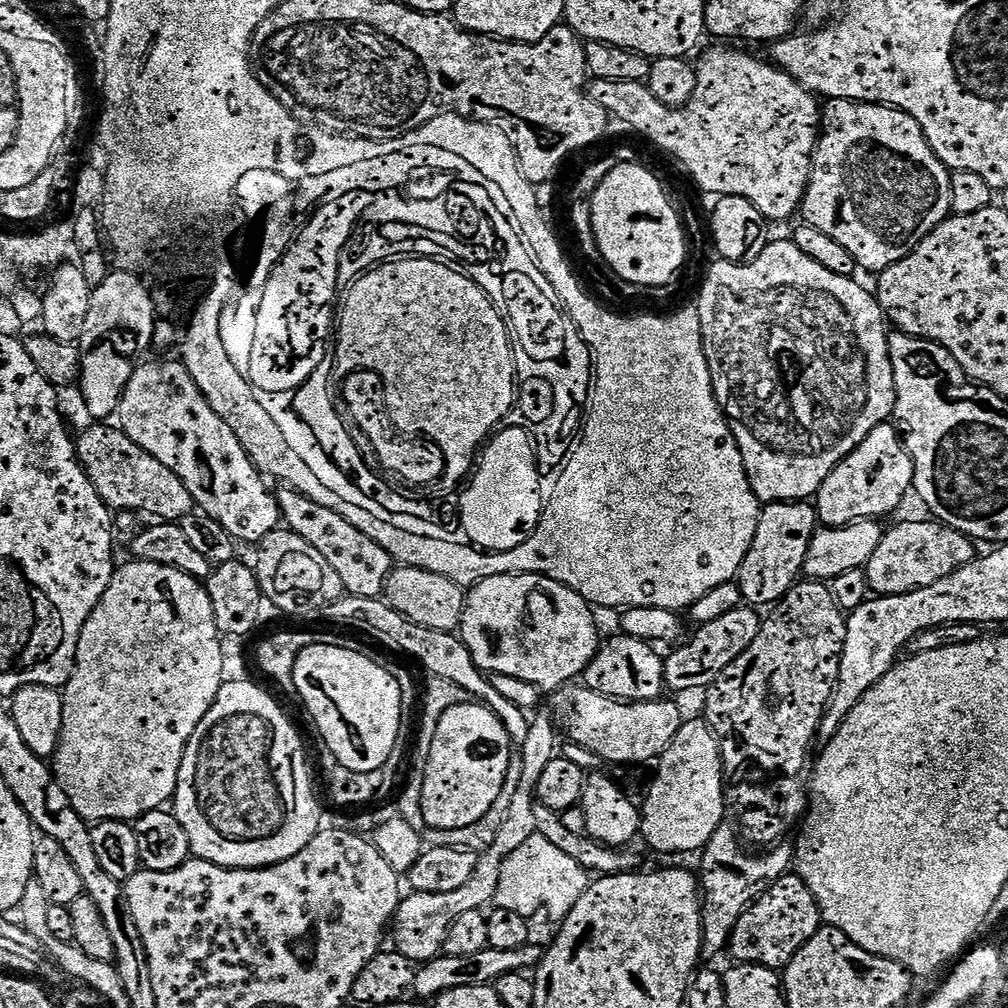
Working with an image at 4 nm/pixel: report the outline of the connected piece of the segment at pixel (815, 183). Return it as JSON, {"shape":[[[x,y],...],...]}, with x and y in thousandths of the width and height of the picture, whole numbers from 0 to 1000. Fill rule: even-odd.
{"shape":[[[826,99],[816,108],[815,130],[806,169],[806,180],[802,183],[802,191],[798,194],[796,203],[796,214],[799,214],[801,221],[807,226],[815,228],[815,232],[823,232],[833,244],[838,246],[843,253],[848,256],[850,263],[854,267],[862,266],[866,272],[878,270],[883,264],[887,264],[891,259],[897,258],[903,251],[913,245],[913,241],[929,227],[935,219],[945,213],[944,209],[944,171],[933,160],[931,153],[923,145],[923,141],[918,137],[917,130],[911,125],[911,121],[891,107],[882,107],[876,103],[855,103],[847,99]],[[833,202],[841,202],[841,222],[837,230],[841,234],[833,231]]]}

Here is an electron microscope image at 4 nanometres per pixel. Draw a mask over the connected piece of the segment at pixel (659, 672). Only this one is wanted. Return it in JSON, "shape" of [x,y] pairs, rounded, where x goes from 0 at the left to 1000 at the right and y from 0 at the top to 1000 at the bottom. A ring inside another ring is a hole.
{"shape":[[[612,629],[596,638],[594,646],[585,658],[579,663],[577,675],[582,682],[587,683],[598,690],[608,690],[611,694],[621,694],[624,696],[647,696],[658,691],[661,685],[660,654],[648,644],[650,643],[644,636],[630,634],[627,631]]]}

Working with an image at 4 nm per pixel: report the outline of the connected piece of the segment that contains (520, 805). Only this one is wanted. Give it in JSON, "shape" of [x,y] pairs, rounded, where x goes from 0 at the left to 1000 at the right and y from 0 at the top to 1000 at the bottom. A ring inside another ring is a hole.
{"shape":[[[528,710],[522,732],[514,742],[514,757],[518,760],[518,776],[514,776],[514,784],[510,784],[510,796],[506,796],[506,804],[498,814],[498,823],[494,831],[480,845],[475,846],[472,854],[472,866],[458,879],[458,883],[450,883],[442,887],[427,887],[426,885],[409,885],[402,888],[393,901],[391,922],[393,921],[392,943],[398,944],[404,952],[424,954],[440,944],[440,936],[446,927],[448,916],[458,907],[466,903],[480,903],[491,894],[494,875],[498,871],[498,859],[506,847],[518,839],[518,835],[533,828],[533,813],[531,804],[534,801],[532,781],[538,772],[538,764],[553,753],[552,737],[556,734],[552,728],[552,718],[544,710]]]}

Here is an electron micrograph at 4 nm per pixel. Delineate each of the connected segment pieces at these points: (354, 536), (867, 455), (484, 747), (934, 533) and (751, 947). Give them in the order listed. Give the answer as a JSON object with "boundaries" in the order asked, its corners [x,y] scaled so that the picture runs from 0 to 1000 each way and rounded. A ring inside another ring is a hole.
{"boundaries":[[[[279,483],[276,488],[278,511],[284,519],[285,527],[296,530],[308,538],[331,562],[331,566],[339,573],[342,586],[347,591],[359,593],[377,593],[382,590],[385,572],[391,566],[391,557],[387,549],[371,534],[359,530],[355,522],[351,522],[342,512],[324,505],[315,498],[304,494],[291,484]]],[[[881,419],[863,427],[860,435],[817,475],[813,487],[808,493],[808,503],[814,521],[823,524],[835,524],[838,520],[846,520],[849,516],[878,514],[877,512],[883,511],[896,498],[897,491],[900,488],[906,487],[907,461],[905,454],[901,450],[900,443],[895,439],[894,434],[893,437],[889,434],[888,428],[890,429],[890,426]]],[[[464,696],[468,698],[448,698],[444,703],[437,706],[437,715],[435,716],[434,727],[431,728],[431,736],[427,742],[426,756],[422,764],[422,779],[419,780],[418,802],[422,810],[422,815],[425,821],[434,821],[435,823],[454,823],[458,819],[466,819],[466,815],[474,815],[490,800],[490,796],[500,783],[500,778],[504,774],[504,762],[510,756],[510,735],[508,729],[504,727],[504,721],[497,716],[495,712],[475,696]]],[[[901,516],[898,520],[889,520],[878,527],[871,546],[867,546],[859,561],[861,581],[866,588],[890,591],[906,587],[908,583],[927,581],[931,573],[938,573],[938,569],[946,569],[946,565],[968,555],[970,545],[964,533],[955,532],[950,526],[921,516]]],[[[779,867],[773,870],[763,881],[766,881],[763,885],[756,886],[757,884],[755,884],[743,896],[732,915],[726,919],[724,940],[726,937],[726,944],[731,948],[731,953],[777,962],[782,959],[782,955],[786,953],[788,946],[792,946],[792,942],[796,942],[796,938],[800,938],[800,935],[804,935],[804,931],[808,931],[808,927],[815,920],[815,906],[813,896],[808,891],[804,879],[792,867]]]]}

